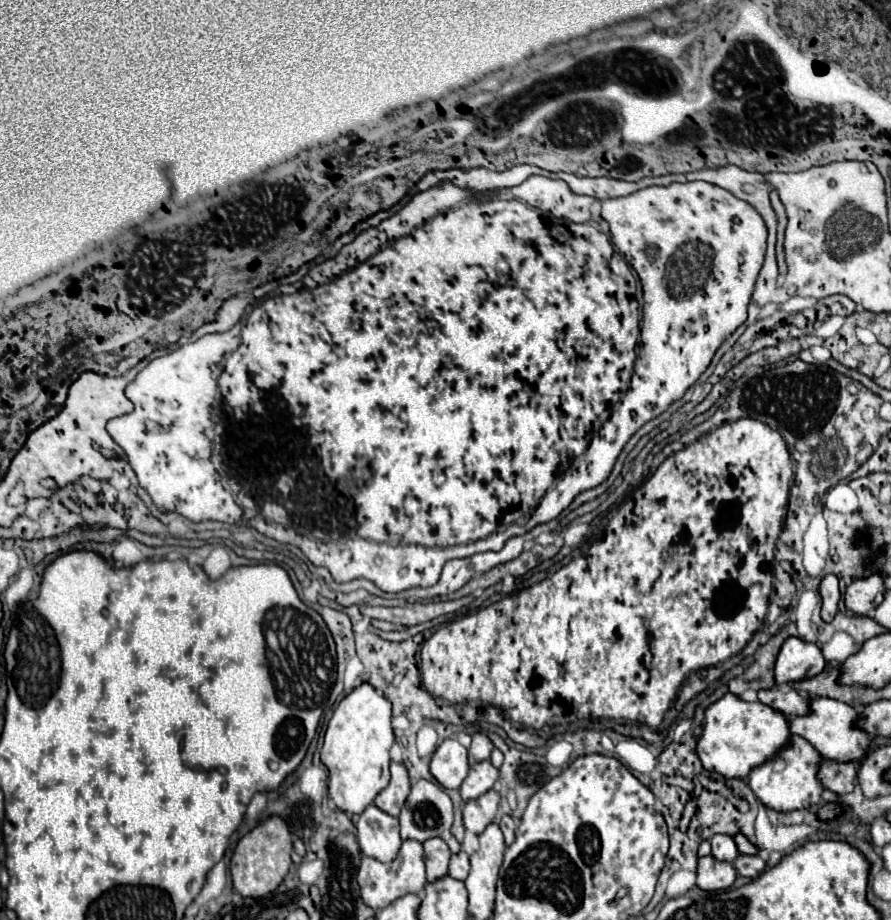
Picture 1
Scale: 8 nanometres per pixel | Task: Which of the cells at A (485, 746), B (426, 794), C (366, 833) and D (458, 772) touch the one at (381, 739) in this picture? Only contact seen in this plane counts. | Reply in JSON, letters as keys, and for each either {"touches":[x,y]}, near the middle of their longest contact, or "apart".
{"A":"apart","B":"apart","C":{"touches":[366,807]},"D":"apart"}

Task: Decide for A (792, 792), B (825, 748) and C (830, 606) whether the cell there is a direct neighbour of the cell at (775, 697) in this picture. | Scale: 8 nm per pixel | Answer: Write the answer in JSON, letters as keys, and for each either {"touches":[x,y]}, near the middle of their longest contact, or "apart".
{"A":"apart","B":{"touches":[804,713]},"C":"apart"}

